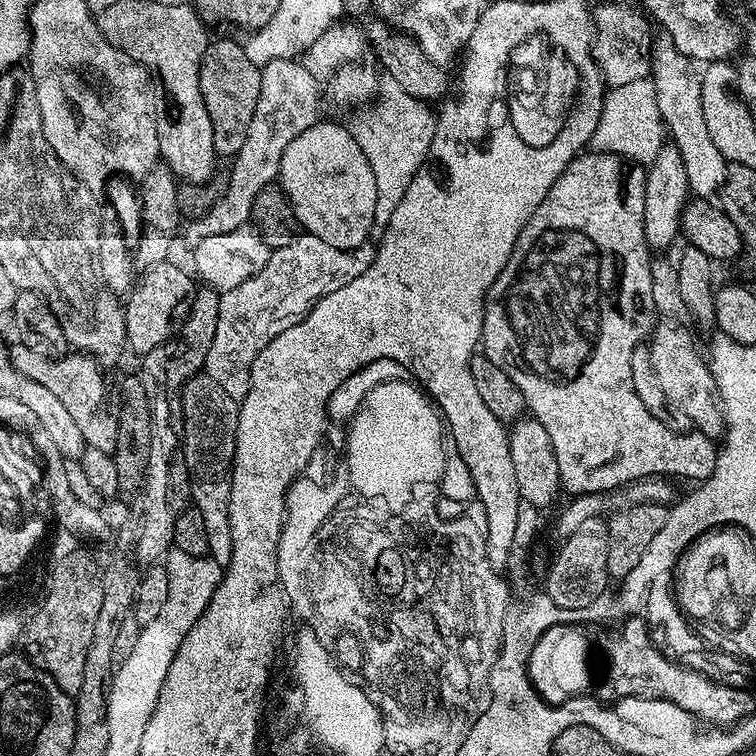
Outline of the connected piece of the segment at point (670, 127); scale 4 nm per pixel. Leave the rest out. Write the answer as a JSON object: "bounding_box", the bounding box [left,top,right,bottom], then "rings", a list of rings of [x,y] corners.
{"bounding_box":[650,35,729,198],"rings":[[[657,35],[652,41],[652,71],[650,79],[657,91],[658,109],[664,120],[664,127],[671,143],[676,145],[686,166],[686,178],[691,195],[696,198],[712,198],[719,193],[728,176],[729,165],[723,154],[710,139],[710,130],[706,130],[706,118],[702,114],[702,78],[704,68],[701,61],[691,60],[670,37]]]}

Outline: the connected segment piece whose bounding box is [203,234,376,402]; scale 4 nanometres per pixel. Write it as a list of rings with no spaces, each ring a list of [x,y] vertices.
[[[297,234],[286,246],[271,249],[266,266],[254,274],[254,278],[246,278],[242,286],[220,293],[218,330],[214,330],[214,342],[210,342],[203,371],[214,378],[230,398],[237,402],[244,400],[250,390],[254,358],[258,358],[282,330],[290,330],[290,326],[297,324],[326,294],[342,290],[346,282],[354,282],[375,257],[376,250],[371,243],[354,250],[338,250],[338,246],[330,246],[322,242],[322,238],[307,234]]]

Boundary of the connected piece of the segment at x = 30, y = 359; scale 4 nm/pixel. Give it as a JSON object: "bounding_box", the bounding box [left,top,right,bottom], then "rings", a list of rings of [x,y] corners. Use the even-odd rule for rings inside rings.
{"bounding_box":[8,342,116,453],"rings":[[[21,342],[8,344],[8,357],[18,374],[26,374],[26,378],[46,386],[46,390],[51,390],[62,401],[62,406],[66,406],[66,411],[74,417],[78,430],[82,430],[87,447],[112,453],[116,445],[116,429],[100,417],[100,411],[104,408],[104,376],[100,373],[101,365],[93,357],[87,354],[65,354],[48,359],[34,353]]]}

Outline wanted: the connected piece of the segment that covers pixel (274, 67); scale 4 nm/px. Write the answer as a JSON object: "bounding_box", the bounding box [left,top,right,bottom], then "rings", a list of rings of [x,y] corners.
{"bounding_box":[188,59,321,241],"rings":[[[299,59],[272,61],[260,68],[258,110],[254,110],[250,134],[246,134],[246,142],[234,158],[233,164],[236,165],[230,168],[226,194],[222,194],[222,198],[218,198],[206,214],[195,217],[189,223],[192,224],[188,228],[190,241],[214,238],[214,234],[230,234],[251,221],[254,198],[258,198],[258,190],[279,177],[286,146],[290,146],[302,130],[310,130],[310,126],[321,119],[320,88],[316,84],[319,84],[317,77],[312,76]]]}

